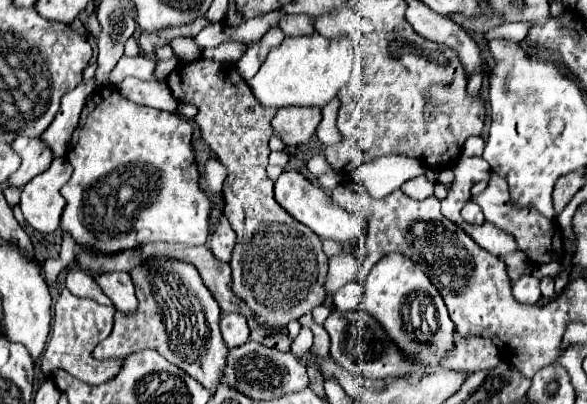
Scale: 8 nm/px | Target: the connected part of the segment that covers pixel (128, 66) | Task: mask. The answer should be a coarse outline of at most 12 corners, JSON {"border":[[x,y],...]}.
{"border":[[122,57],[112,69],[112,83],[132,75],[142,81],[156,79],[156,61],[144,57]]}

